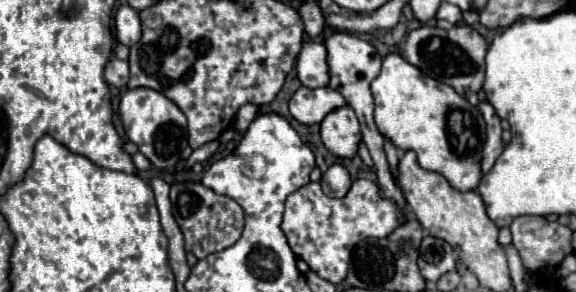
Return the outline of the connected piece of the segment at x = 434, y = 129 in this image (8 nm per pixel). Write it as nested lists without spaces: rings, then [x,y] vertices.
[[[399,54],[385,56],[381,74],[371,82],[371,92],[375,98],[375,124],[383,136],[401,150],[413,150],[421,168],[443,174],[455,190],[467,192],[477,188],[481,180],[481,150],[485,144],[485,122],[477,106],[465,102],[451,86],[435,82],[433,78],[423,78],[421,70],[405,62]]]

